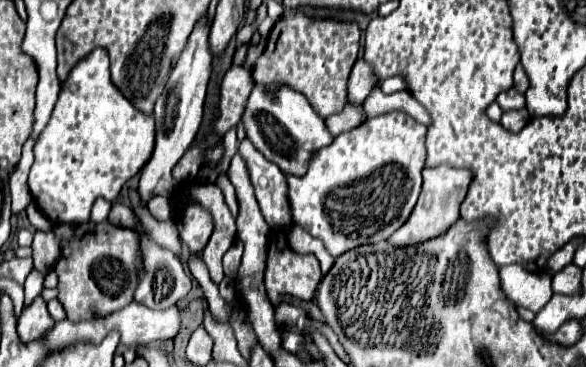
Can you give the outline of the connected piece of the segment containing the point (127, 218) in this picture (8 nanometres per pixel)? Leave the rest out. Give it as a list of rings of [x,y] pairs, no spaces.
[[[115,202],[115,204],[113,204],[113,208],[111,208],[111,212],[109,212],[109,222],[111,222],[111,224],[115,224],[115,226],[133,228],[133,226],[137,226],[137,224],[139,224],[139,218],[137,218],[137,214],[135,214],[135,210],[133,210],[133,208],[123,206],[123,204]]]

